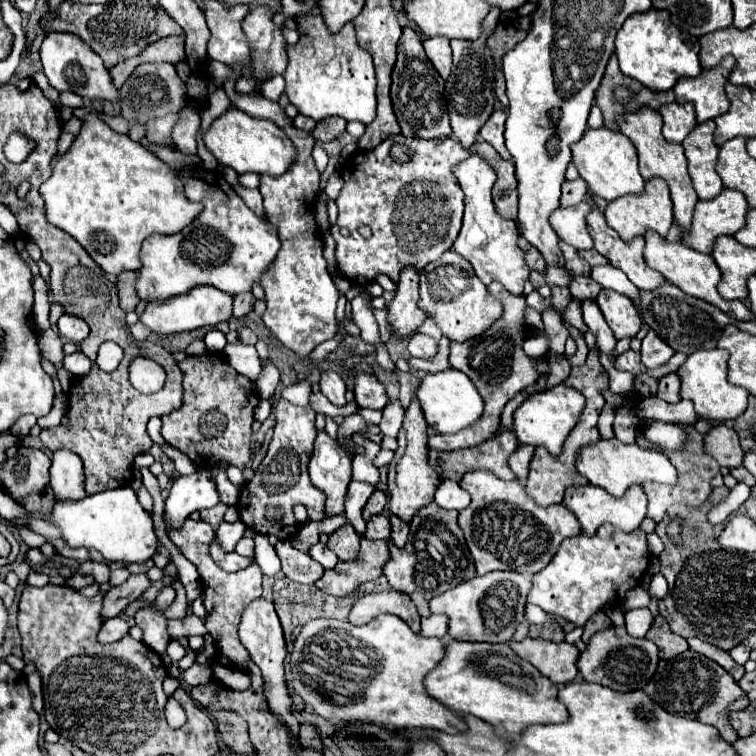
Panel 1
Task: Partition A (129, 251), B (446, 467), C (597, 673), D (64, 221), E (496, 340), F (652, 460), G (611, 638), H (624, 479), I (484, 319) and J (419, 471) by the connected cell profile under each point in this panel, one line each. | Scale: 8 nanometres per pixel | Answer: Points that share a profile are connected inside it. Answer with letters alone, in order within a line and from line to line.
A D
B
C G
E
F H
I
J

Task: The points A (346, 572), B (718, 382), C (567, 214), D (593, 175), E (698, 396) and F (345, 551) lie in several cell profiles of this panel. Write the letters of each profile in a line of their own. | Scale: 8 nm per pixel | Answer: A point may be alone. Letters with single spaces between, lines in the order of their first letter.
A
B E
C
D
F

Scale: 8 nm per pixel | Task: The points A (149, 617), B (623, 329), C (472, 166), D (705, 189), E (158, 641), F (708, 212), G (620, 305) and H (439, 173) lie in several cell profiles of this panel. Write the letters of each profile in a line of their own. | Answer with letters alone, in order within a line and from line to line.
A E
B G
C
D
F
H

